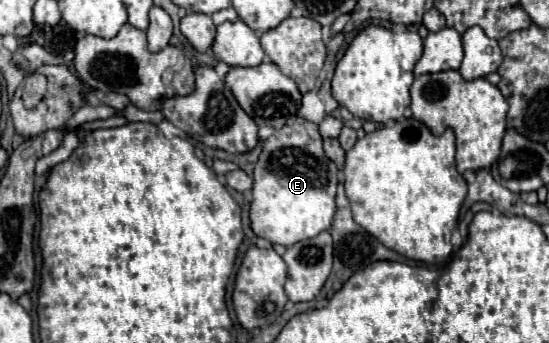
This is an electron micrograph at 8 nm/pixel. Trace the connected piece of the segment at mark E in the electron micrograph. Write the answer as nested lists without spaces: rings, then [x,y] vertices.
[[[292,117],[282,129],[276,129],[262,145],[260,159],[254,167],[254,187],[252,187],[252,203],[250,203],[250,225],[258,237],[268,239],[270,243],[280,243],[290,247],[302,239],[316,237],[322,231],[328,231],[332,225],[332,217],[336,213],[336,185],[338,185],[338,169],[324,155],[322,137],[318,125],[306,121],[302,117]]]

